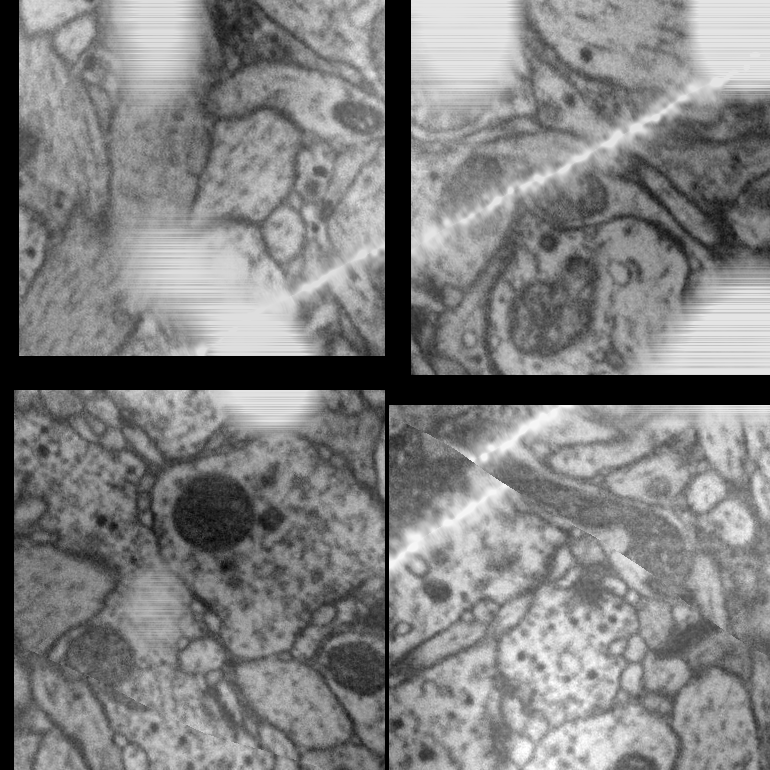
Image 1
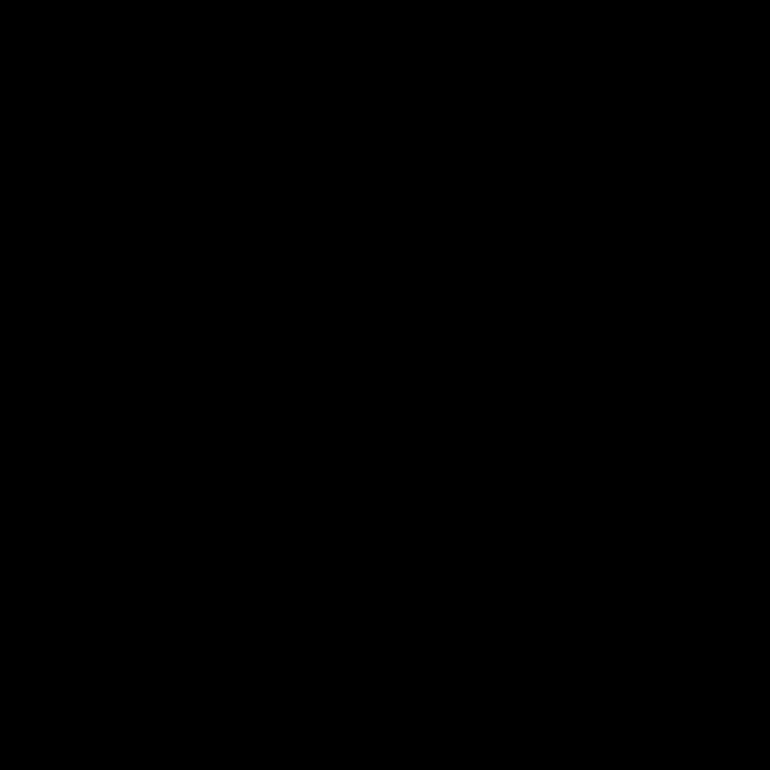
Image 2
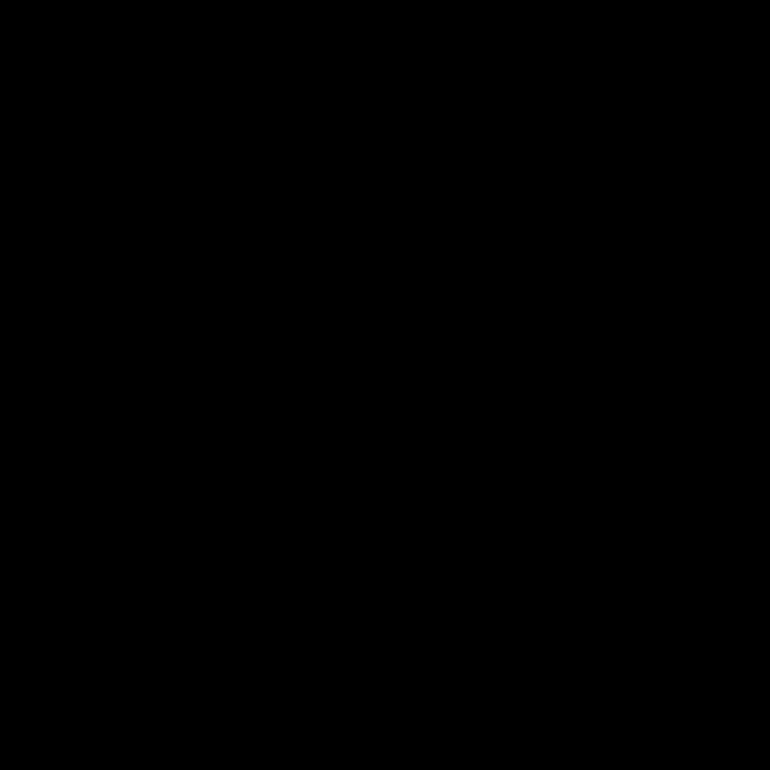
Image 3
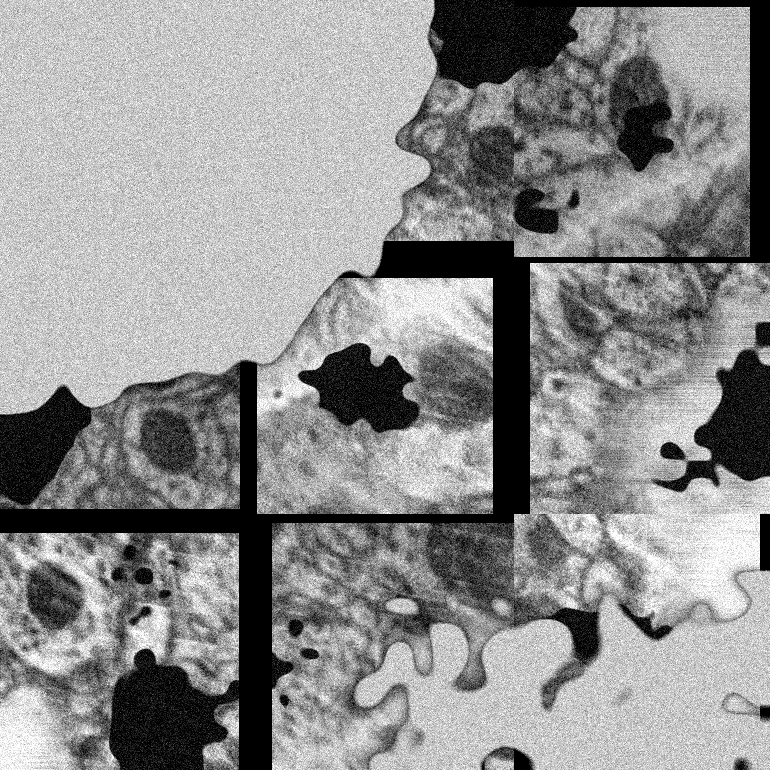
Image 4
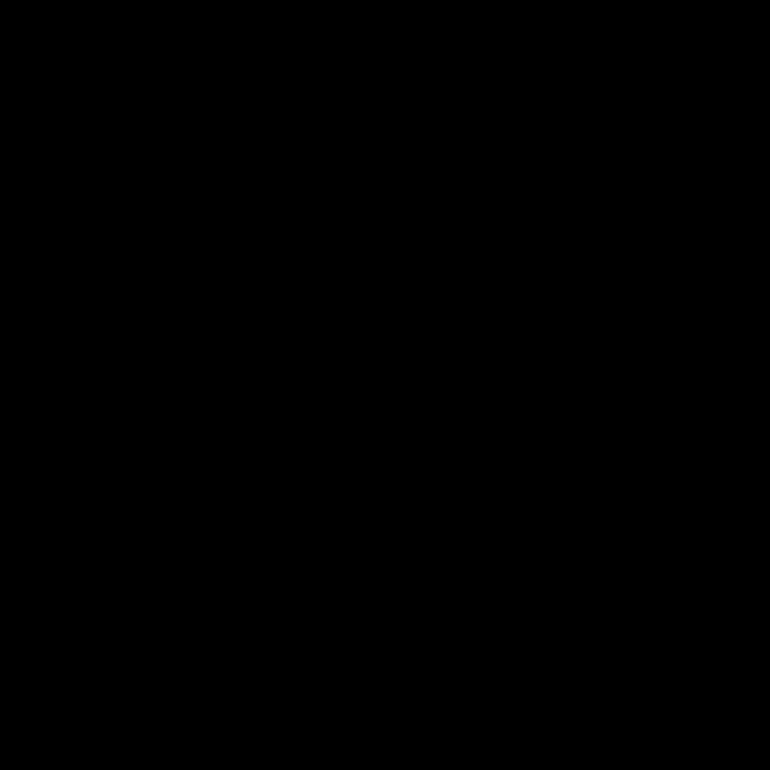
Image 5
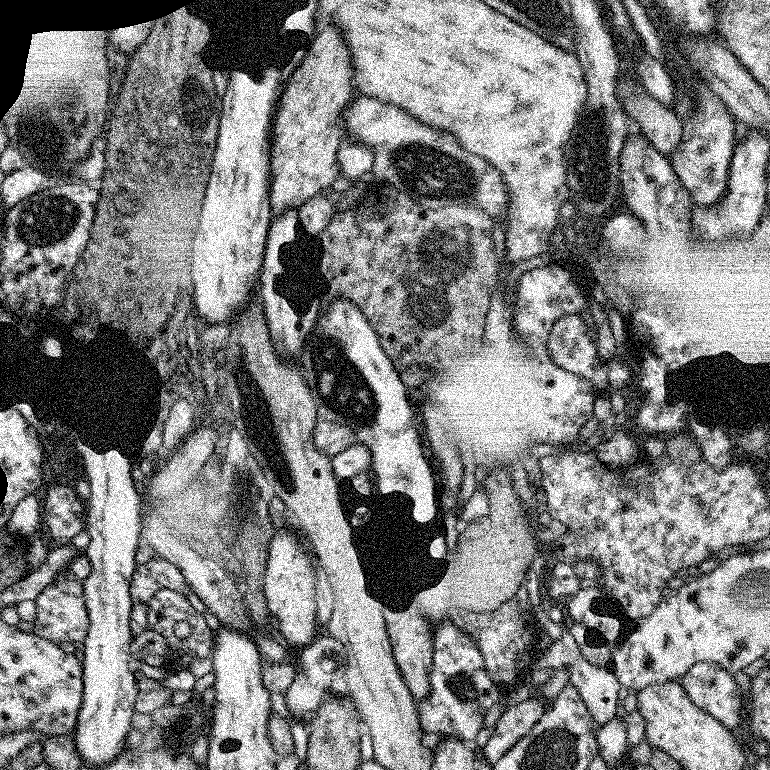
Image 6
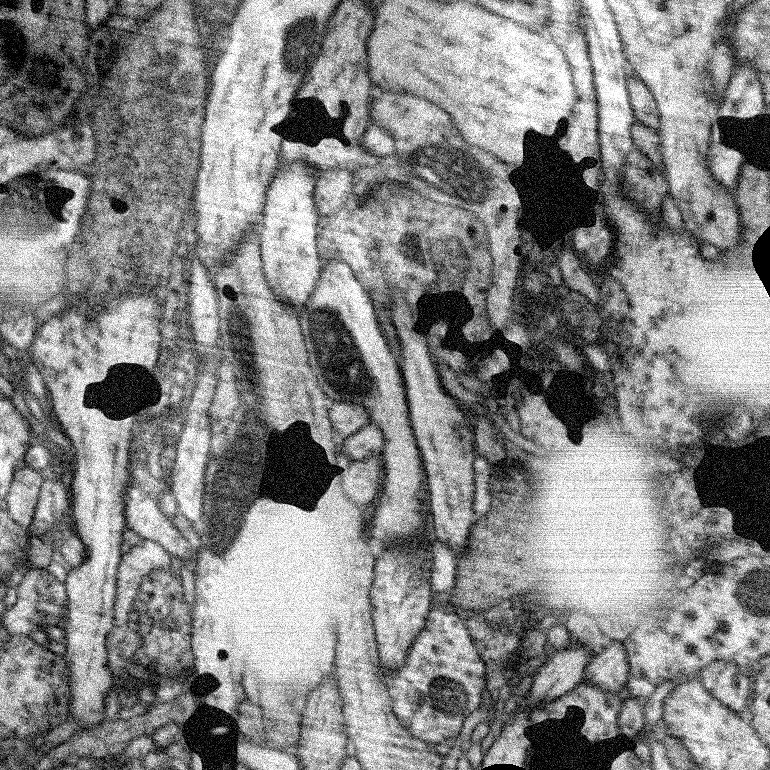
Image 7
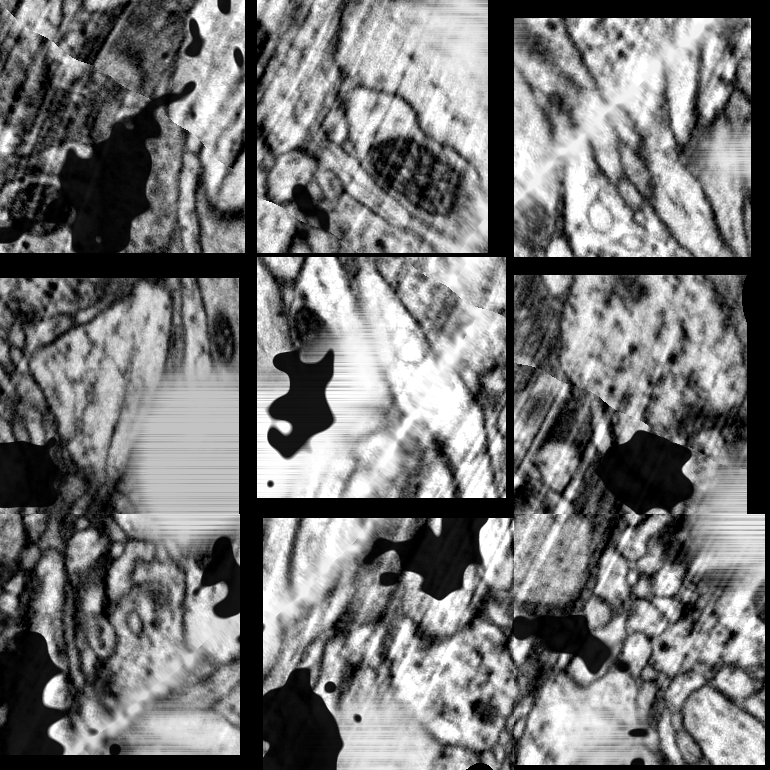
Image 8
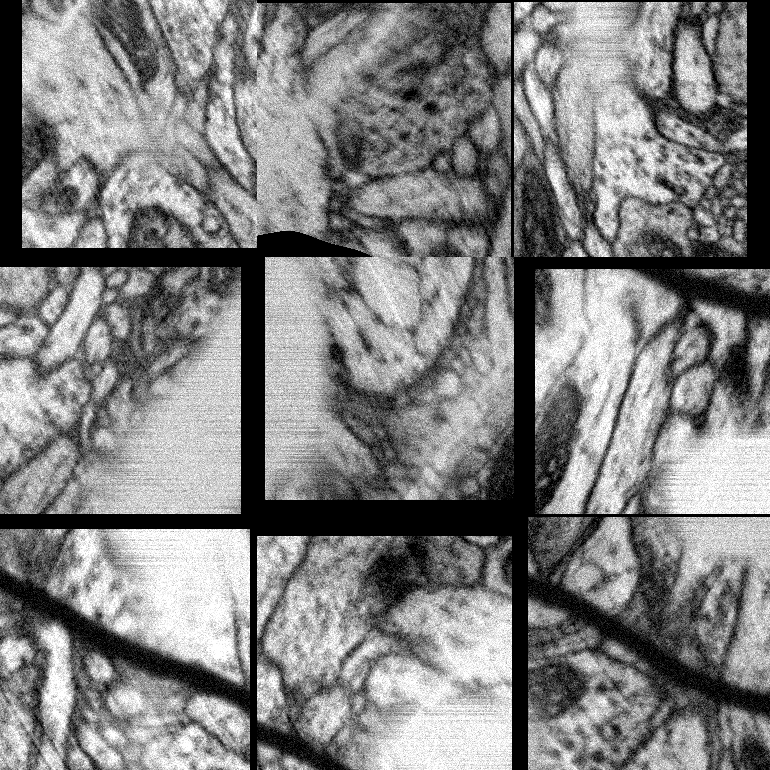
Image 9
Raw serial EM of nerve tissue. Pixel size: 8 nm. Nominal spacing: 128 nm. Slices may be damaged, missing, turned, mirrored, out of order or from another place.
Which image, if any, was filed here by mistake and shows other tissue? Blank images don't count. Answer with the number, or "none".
4

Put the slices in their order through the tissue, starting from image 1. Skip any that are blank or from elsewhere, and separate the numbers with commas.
1, 6, 7, 8, 9

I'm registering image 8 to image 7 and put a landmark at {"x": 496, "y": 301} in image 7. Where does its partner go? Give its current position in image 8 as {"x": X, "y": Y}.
{"x": 484, "y": 287}

